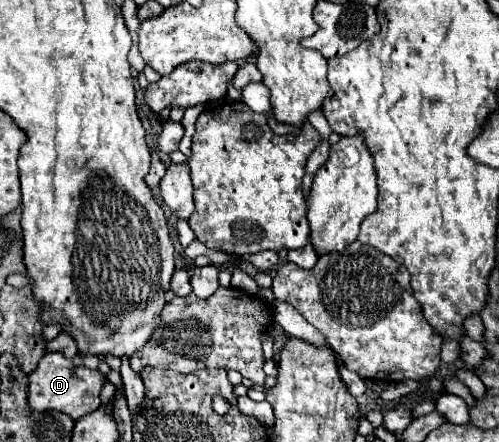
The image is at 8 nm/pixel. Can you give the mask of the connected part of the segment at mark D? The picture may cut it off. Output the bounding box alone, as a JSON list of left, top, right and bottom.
[29,353,105,419]

